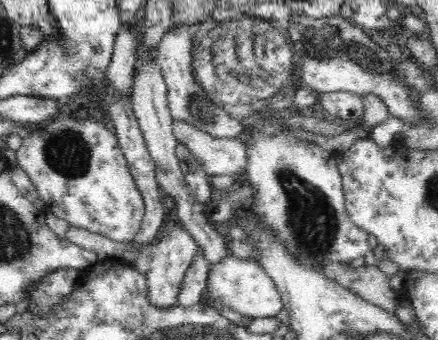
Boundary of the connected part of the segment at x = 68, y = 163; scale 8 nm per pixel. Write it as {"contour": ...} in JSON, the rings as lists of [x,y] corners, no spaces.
{"contour":[[[79,118],[53,119],[47,122],[43,128],[29,133],[22,138],[22,144],[16,151],[16,162],[27,173],[27,176],[31,176],[31,181],[37,188],[39,197],[43,199],[45,205],[43,213],[52,212],[57,218],[67,221],[70,226],[101,234],[106,236],[107,239],[119,243],[131,242],[135,238],[135,234],[141,230],[141,224],[143,224],[143,218],[145,216],[145,200],[143,200],[143,196],[134,181],[134,177],[130,173],[128,162],[126,161],[124,152],[121,150],[117,135],[115,136],[115,133],[113,134],[109,128],[105,128],[101,122],[93,122],[89,118],[85,118],[83,122]]]}

